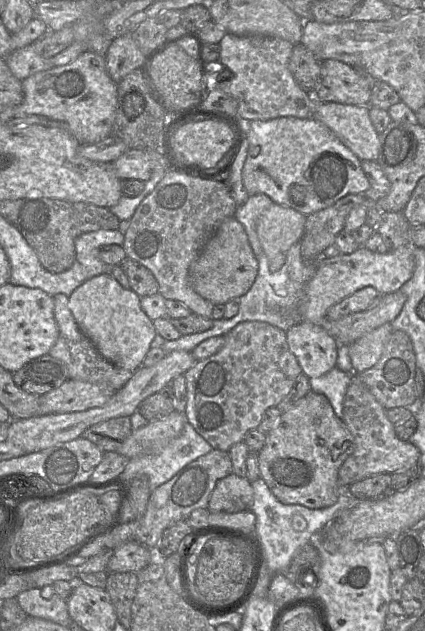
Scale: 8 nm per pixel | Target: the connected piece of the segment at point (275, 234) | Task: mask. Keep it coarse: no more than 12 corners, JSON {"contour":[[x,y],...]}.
{"contour":[[277,203],[256,231],[271,272],[300,241],[306,215]]}

